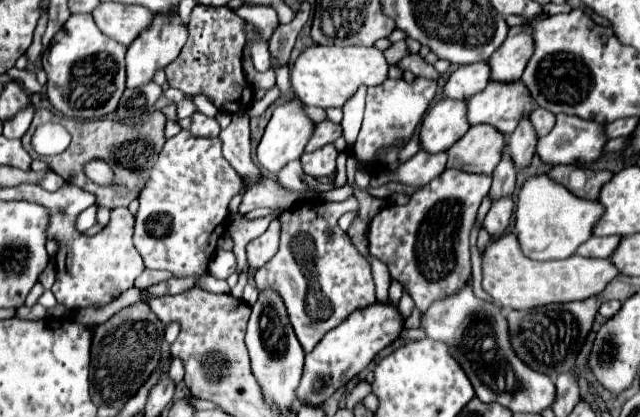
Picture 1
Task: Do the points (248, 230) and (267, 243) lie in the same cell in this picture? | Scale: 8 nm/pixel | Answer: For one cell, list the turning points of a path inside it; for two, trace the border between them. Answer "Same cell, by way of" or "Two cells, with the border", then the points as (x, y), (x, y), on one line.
Two cells, with the border (248, 264), (246, 256), (247, 245), (253, 239), (260, 237), (268, 229), (269, 223), (275, 217)

